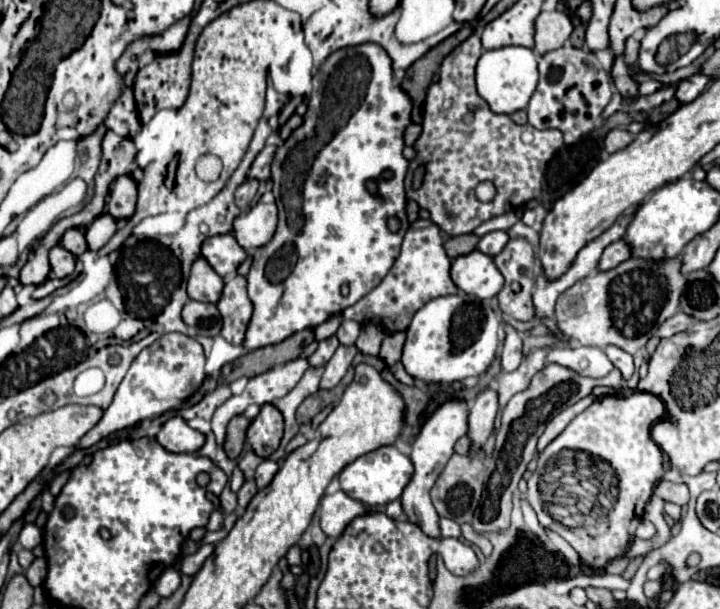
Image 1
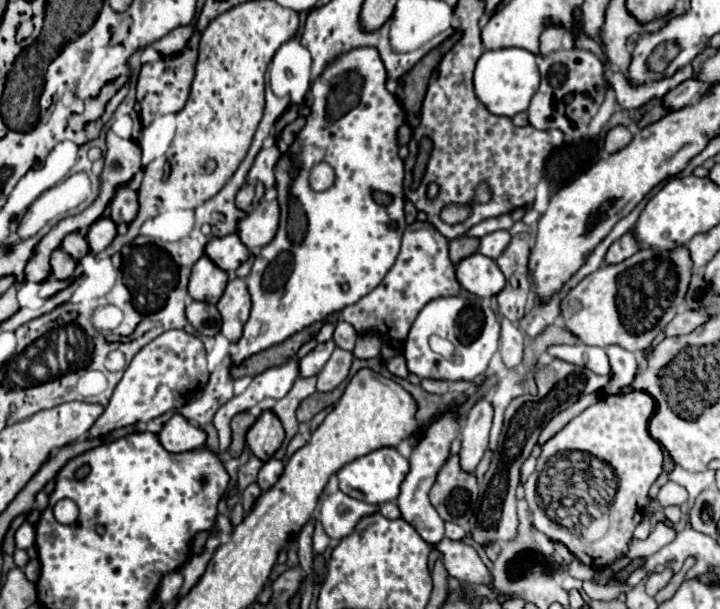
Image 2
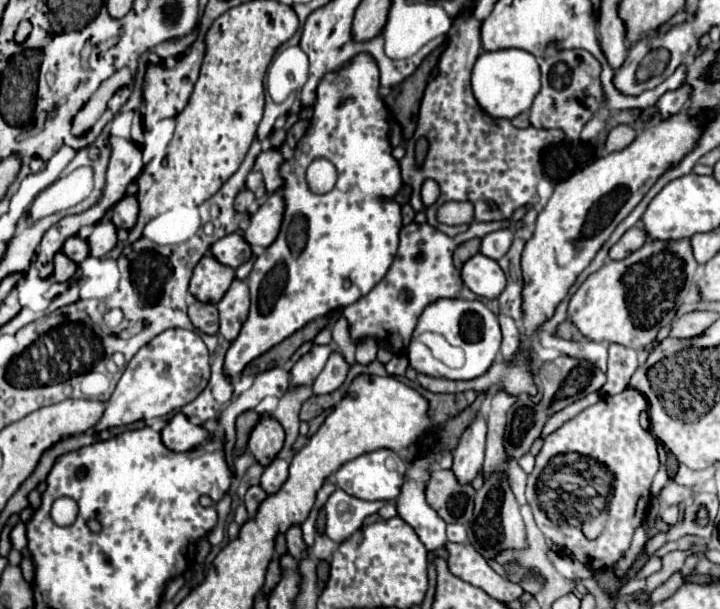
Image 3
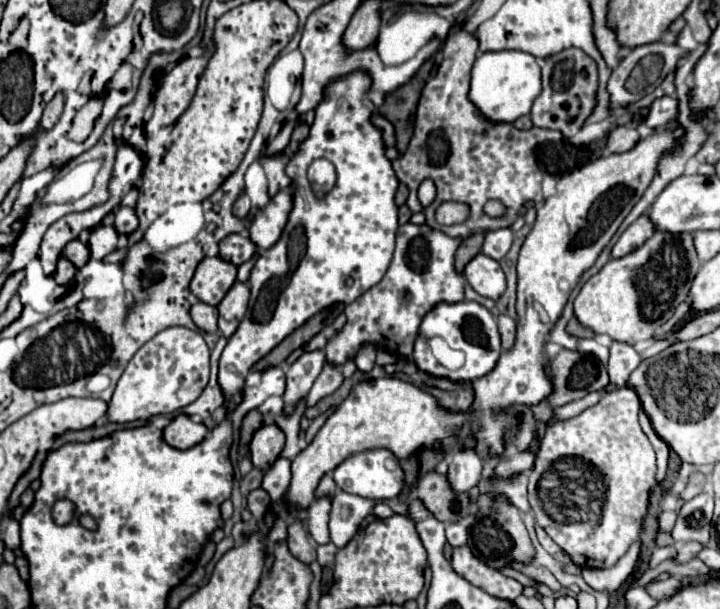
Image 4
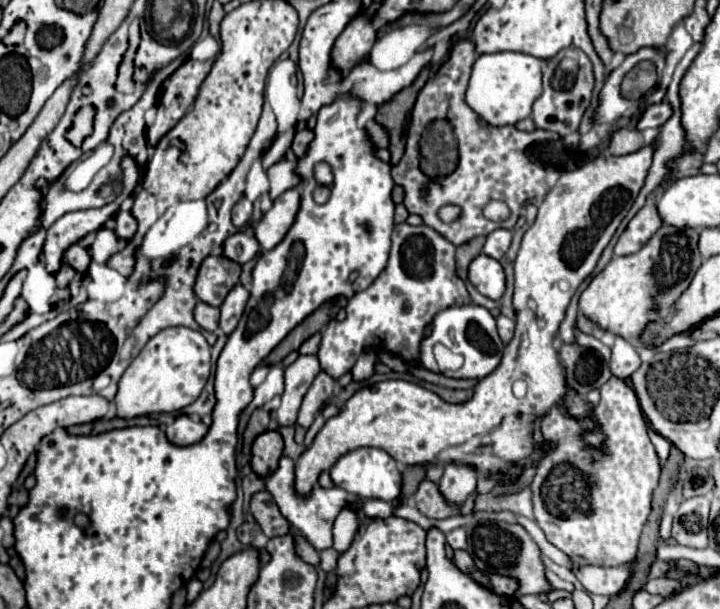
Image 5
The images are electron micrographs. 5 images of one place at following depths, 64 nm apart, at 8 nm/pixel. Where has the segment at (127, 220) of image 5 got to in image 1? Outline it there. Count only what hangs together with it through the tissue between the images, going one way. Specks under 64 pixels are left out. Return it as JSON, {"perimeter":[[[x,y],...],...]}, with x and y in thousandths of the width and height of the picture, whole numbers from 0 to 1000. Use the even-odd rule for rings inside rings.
{"perimeter":[[[167,289],[150,322],[150,348],[161,361],[175,361],[189,345],[189,302],[181,289]]]}

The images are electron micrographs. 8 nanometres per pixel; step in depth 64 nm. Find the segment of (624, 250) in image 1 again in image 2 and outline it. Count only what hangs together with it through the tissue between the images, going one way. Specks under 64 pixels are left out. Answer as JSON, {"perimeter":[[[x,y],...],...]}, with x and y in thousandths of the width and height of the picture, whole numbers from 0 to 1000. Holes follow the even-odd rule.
{"perimeter":[[[869,381],[861,394],[856,394],[847,407],[844,407],[844,417],[842,417],[842,433],[858,433],[869,424],[875,424],[878,417],[883,417],[889,411],[889,397],[886,391],[881,388],[881,381]]]}

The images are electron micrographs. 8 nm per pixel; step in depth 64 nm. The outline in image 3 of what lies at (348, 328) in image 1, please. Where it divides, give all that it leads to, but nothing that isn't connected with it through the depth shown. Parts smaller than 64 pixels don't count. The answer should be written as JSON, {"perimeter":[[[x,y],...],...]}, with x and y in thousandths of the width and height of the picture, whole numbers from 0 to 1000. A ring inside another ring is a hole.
{"perimeter":[[[472,519],[467,525],[467,532],[461,535],[461,558],[464,558],[464,568],[475,578],[478,591],[483,594],[483,601],[492,601],[494,591],[492,591],[492,575],[494,575],[494,565],[486,558],[486,548],[483,548],[483,529],[478,519]]]}

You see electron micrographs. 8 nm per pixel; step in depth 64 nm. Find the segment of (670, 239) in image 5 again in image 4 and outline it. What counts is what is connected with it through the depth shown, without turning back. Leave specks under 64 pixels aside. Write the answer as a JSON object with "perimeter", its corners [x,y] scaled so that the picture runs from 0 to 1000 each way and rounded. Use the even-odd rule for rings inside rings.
{"perimeter":[[[914,378],[903,394],[894,397],[886,411],[875,414],[872,420],[847,427],[828,453],[822,453],[806,476],[803,489],[797,493],[797,516],[800,522],[825,542],[828,548],[844,548],[850,558],[883,565],[889,558],[900,558],[911,548],[911,539],[919,535],[931,516],[936,516],[939,502],[950,496],[950,479],[958,476],[958,466],[972,440],[972,427],[961,397],[961,384],[931,384]]]}

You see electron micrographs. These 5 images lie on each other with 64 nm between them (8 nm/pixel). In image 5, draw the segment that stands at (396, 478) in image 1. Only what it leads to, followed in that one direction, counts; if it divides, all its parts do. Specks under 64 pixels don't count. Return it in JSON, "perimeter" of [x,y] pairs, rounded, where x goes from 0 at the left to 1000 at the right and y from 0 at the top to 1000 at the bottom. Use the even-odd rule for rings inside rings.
{"perimeter":[[[494,736],[489,742],[481,742],[458,768],[458,782],[467,798],[478,801],[483,811],[492,811],[497,818],[525,818],[533,824],[544,824],[556,814],[558,782],[550,772],[550,759],[544,755],[544,749],[539,749],[528,736]]]}

